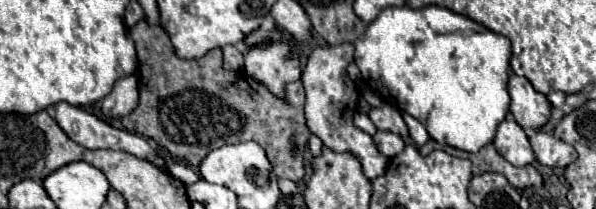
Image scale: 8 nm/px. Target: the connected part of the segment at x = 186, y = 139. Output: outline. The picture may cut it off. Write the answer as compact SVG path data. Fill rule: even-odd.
M145 20L131 28L131 38L137 48L139 58L139 106L125 116L121 122L127 130L139 132L141 136L153 138L159 146L171 152L175 158L183 158L189 166L199 166L201 160L215 148L223 144L237 144L245 140L253 140L261 144L265 150L273 172L279 178L289 178L299 182L305 174L303 170L303 146L307 144L311 132L305 124L303 104L305 104L305 90L301 82L287 84L287 98L275 98L261 82L249 78L245 72L227 72L221 68L221 50L209 50L201 60L183 60L175 54L175 48L161 26L149 26ZM297 134L297 156L293 156L291 138Z

